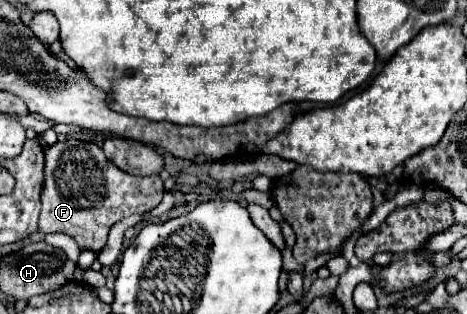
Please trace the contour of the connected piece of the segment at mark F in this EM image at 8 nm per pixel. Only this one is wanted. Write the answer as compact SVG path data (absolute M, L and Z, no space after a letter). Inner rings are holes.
M68 137L68 141L56 143L46 151L46 167L44 167L44 189L42 189L42 213L40 213L40 231L42 233L66 233L76 239L80 249L100 251L106 247L108 231L114 223L130 217L134 213L146 213L160 205L164 197L164 185L158 175L138 177L126 171L120 171L114 163L110 163L104 151L88 141L80 141ZM88 181L96 183L96 191L88 191ZM78 185L78 189L72 189ZM92 193L88 199L86 195Z

